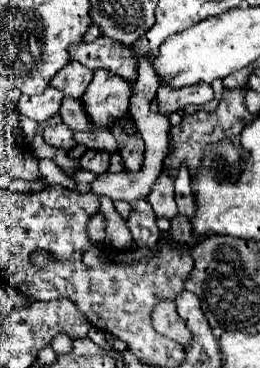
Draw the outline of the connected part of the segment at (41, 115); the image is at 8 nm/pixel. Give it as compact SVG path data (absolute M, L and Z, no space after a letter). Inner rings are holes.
M47 87L41 95L21 95L19 97L19 111L31 119L35 119L37 123L45 123L49 121L53 115L59 113L61 107L61 99L65 95L61 95L61 91Z

